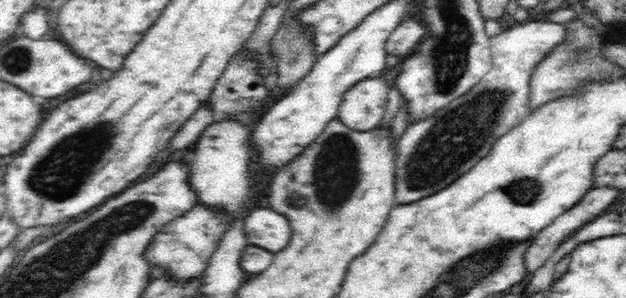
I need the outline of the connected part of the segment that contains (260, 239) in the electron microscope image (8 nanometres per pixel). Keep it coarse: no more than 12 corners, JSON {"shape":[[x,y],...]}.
{"shape":[[257,207],[244,222],[249,244],[283,250],[291,238],[287,218]]}

